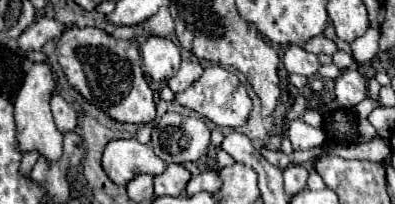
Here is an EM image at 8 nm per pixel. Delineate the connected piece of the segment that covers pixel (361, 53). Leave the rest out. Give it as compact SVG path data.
M369 28L361 38L357 38L357 40L351 44L355 60L357 60L359 64L371 60L371 58L377 54L377 50L379 50L379 44L377 44L377 42L379 42L379 32L373 30L373 28Z

